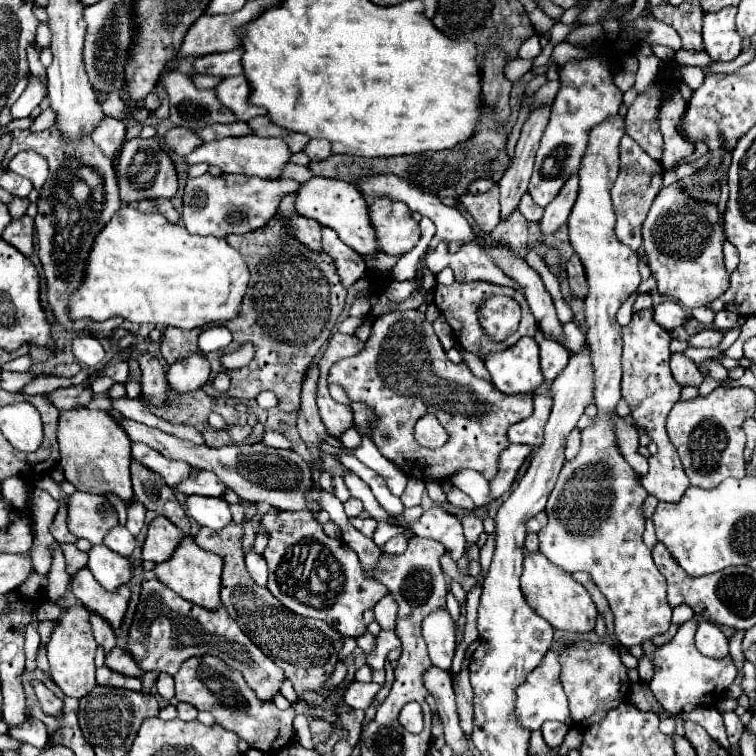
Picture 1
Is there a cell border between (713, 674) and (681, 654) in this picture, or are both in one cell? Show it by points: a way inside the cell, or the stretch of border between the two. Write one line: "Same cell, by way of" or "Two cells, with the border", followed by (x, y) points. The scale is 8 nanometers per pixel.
Same cell, by way of (697, 666)

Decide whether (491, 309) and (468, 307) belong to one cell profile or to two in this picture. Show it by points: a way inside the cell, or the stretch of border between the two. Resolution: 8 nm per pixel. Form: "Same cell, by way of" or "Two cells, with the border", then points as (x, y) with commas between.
Two cells, with the border (518, 303), (515, 299), (512, 299), (512, 297), (508, 296), (489, 296), (481, 304), (479, 312)

